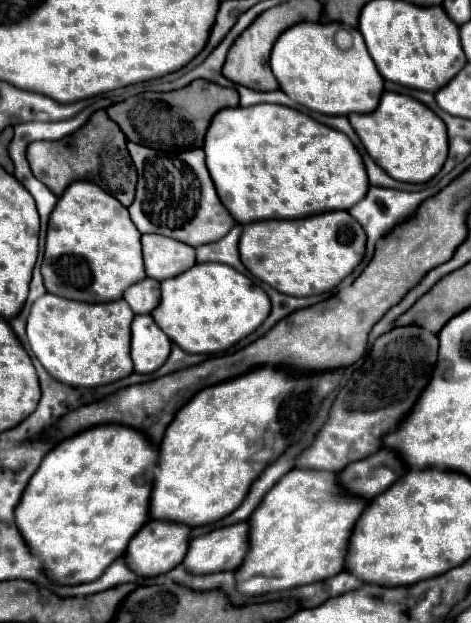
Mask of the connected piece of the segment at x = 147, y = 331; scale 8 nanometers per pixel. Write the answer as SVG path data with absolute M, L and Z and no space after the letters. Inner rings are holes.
M149 314L135 316L131 324L131 358L135 372L151 374L161 368L169 356L171 340L157 328Z

